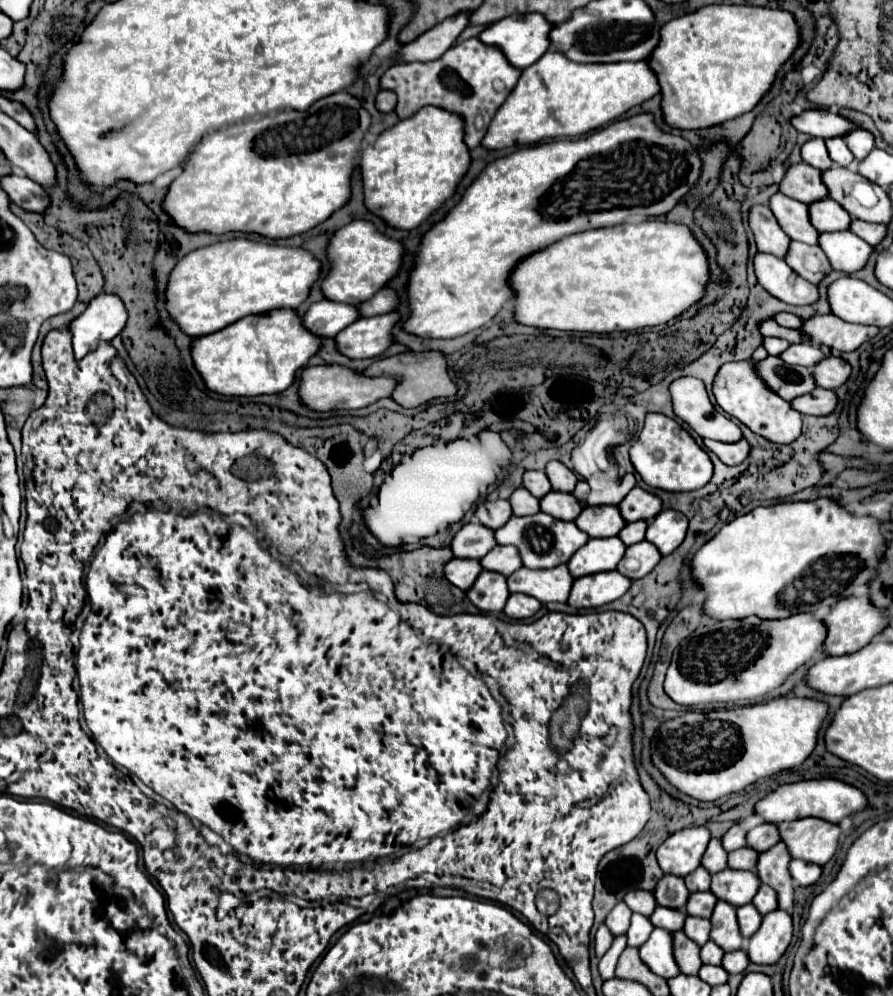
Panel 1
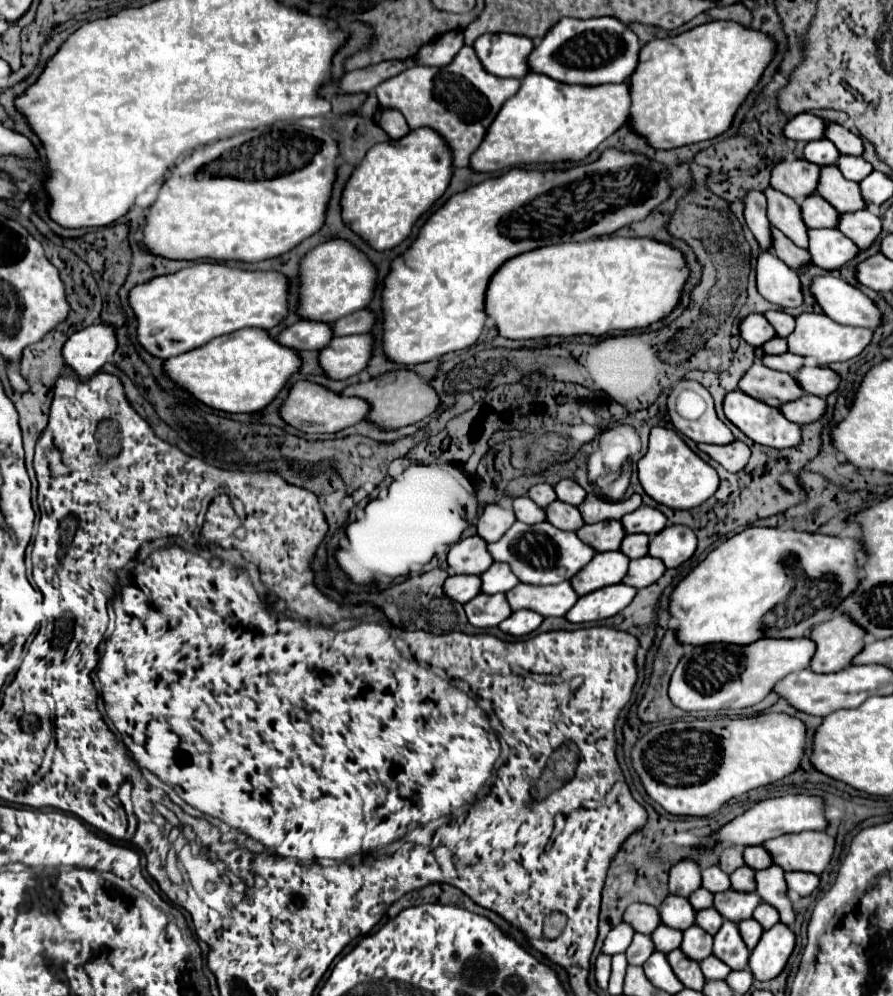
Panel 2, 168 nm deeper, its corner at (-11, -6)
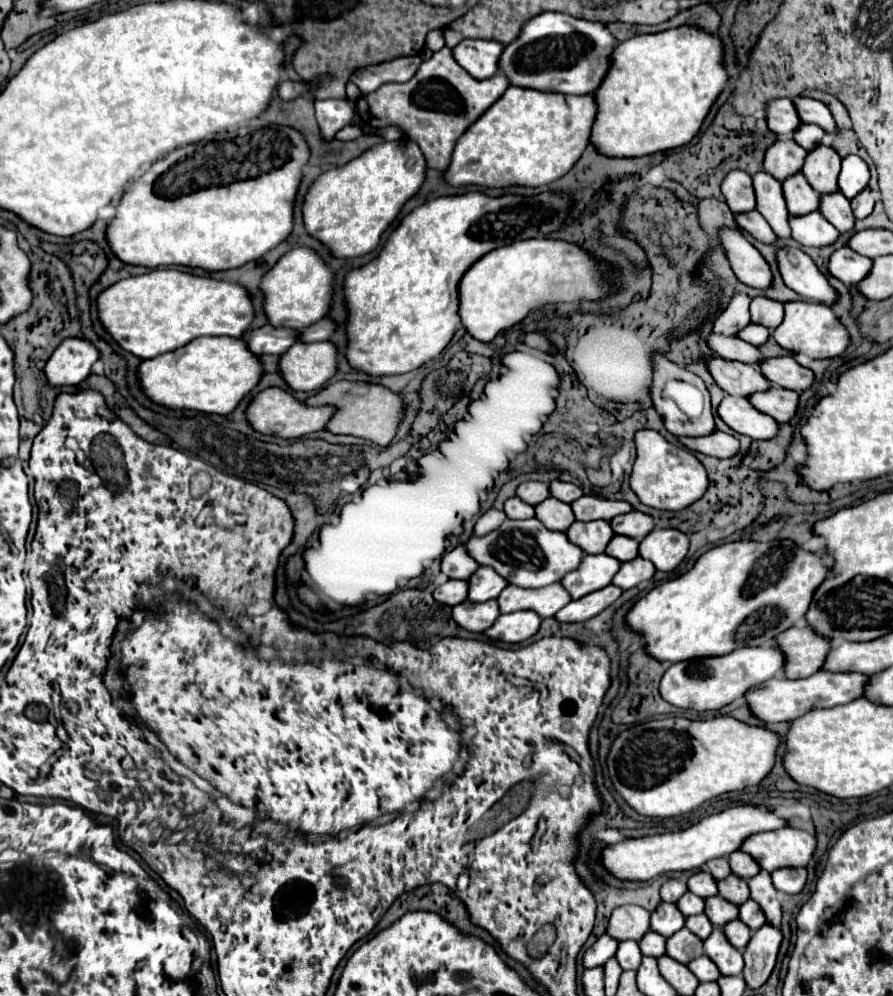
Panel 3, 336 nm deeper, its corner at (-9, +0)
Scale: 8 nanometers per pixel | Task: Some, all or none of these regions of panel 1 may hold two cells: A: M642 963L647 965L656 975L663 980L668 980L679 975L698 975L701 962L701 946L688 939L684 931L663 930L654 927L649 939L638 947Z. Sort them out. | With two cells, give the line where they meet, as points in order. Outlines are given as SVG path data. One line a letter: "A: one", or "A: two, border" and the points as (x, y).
A: two, border (673, 934), (672, 951), (674, 961), (680, 971)

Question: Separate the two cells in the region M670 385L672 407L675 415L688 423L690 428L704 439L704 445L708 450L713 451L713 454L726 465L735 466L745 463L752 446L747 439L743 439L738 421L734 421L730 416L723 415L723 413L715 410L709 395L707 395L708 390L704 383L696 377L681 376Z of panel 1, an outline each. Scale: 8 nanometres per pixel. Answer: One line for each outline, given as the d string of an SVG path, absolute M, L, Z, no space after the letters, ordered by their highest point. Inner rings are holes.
M681 376L670 385L672 407L675 415L680 417L685 423L688 423L690 428L703 439L714 439L715 441L728 443L743 439L743 433L739 429L738 421L734 421L730 416L723 415L723 413L715 410L709 395L707 395L708 390L699 379L691 376Z
M704 439L704 445L708 450L713 451L713 454L719 457L723 463L729 466L745 463L749 451L752 450L752 446L747 439L740 439L733 443Z

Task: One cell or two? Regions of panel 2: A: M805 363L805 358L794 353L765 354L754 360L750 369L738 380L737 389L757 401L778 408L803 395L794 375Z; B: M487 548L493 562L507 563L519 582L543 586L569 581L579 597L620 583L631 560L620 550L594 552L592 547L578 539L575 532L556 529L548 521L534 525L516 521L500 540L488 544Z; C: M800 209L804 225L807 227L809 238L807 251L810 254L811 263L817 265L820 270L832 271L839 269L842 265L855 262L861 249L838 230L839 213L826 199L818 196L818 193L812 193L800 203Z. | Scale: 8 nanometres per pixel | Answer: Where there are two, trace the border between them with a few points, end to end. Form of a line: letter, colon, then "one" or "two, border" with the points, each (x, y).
A: two, border (758, 359), (769, 368), (787, 372), (793, 376)
B: two, border (595, 552), (583, 567), (569, 581)
C: two, border (807, 228), (822, 228), (836, 228)

